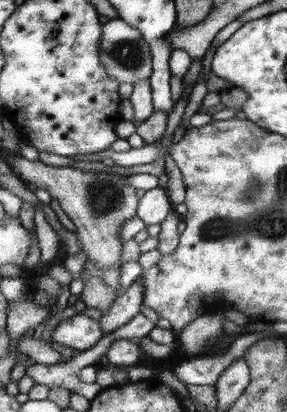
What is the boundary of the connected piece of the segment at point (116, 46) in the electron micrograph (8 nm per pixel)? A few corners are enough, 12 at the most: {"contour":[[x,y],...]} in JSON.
{"contour":[[106,20],[98,59],[116,82],[148,79],[150,48],[138,29]]}

